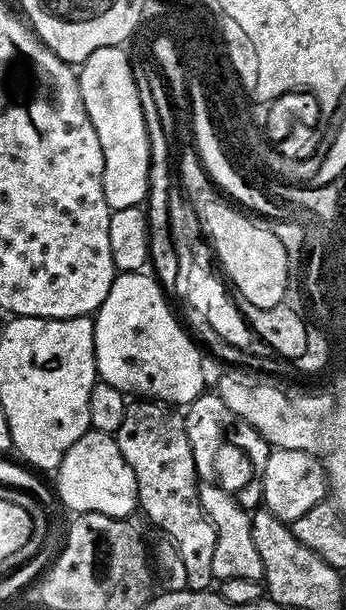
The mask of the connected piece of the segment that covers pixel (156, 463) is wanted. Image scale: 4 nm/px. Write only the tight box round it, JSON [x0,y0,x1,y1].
[113,400,217,592]

